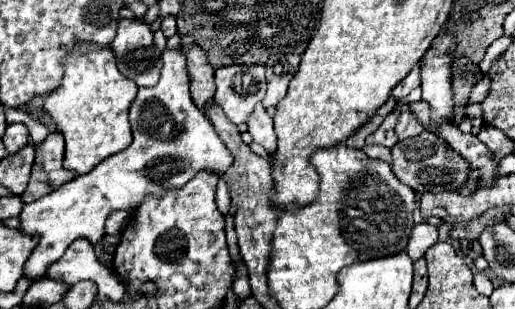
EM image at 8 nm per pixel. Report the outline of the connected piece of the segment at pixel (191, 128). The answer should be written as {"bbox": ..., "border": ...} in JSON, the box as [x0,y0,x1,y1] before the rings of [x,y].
{"bbox":[20,49,232,281],"border":[[[166,49],[162,53],[162,61],[164,61],[164,67],[162,67],[162,77],[160,77],[158,85],[140,87],[138,95],[132,103],[132,109],[130,109],[130,125],[132,125],[132,133],[134,133],[132,145],[128,149],[108,157],[104,163],[96,165],[90,173],[78,175],[68,185],[62,185],[60,189],[56,189],[56,193],[50,193],[34,203],[24,205],[24,209],[20,213],[20,221],[22,221],[20,231],[40,235],[40,243],[34,249],[34,253],[30,255],[30,259],[26,261],[26,271],[24,271],[24,275],[30,277],[32,281],[42,279],[46,275],[48,265],[58,261],[72,241],[76,241],[80,237],[88,237],[88,241],[92,241],[96,245],[106,235],[104,223],[108,219],[108,213],[118,211],[118,209],[134,211],[144,201],[146,195],[162,197],[166,191],[180,189],[182,185],[186,185],[200,171],[210,171],[210,173],[222,175],[232,165],[232,153],[226,149],[226,145],[218,137],[210,119],[190,99],[190,81],[188,81],[188,73],[186,73],[184,55],[178,49]]]}

